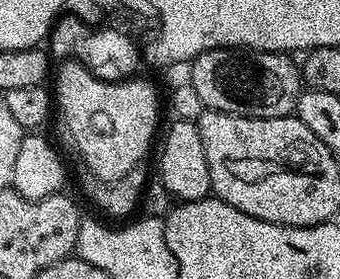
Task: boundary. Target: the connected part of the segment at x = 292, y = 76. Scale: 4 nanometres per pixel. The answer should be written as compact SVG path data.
M214 48L190 61L189 83L201 94L204 109L212 112L232 112L234 116L281 118L292 115L299 101L301 72L290 55L281 52L256 52L246 48Z

